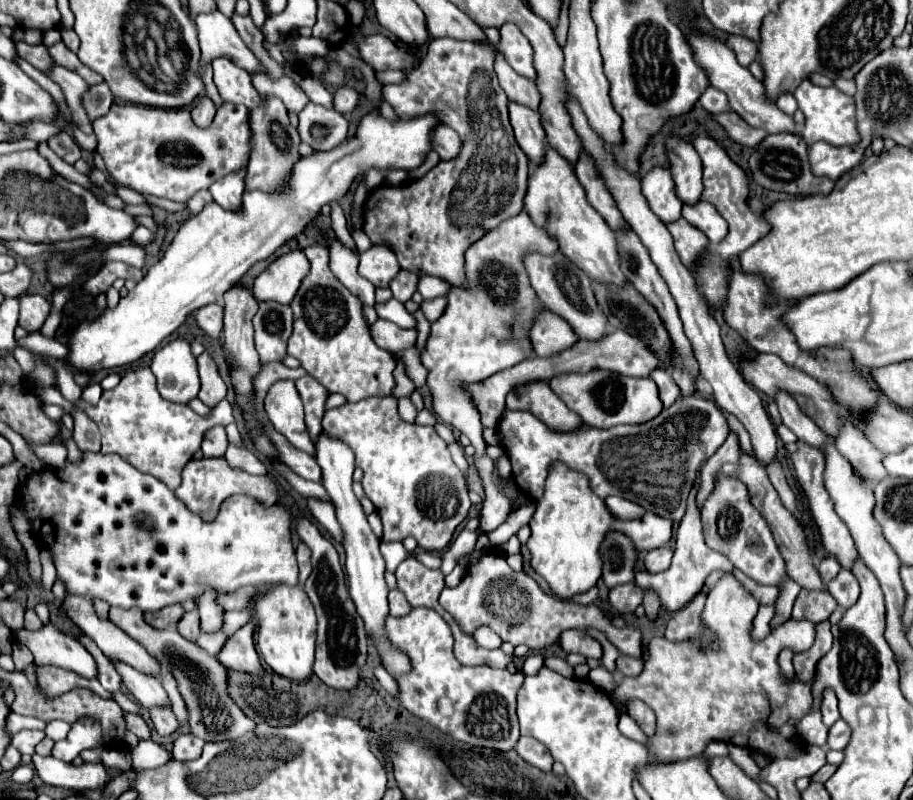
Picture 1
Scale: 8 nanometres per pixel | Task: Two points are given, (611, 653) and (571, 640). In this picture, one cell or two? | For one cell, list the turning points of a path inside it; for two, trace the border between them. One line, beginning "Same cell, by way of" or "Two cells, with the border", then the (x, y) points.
Two cells, with the border (584, 630), (586, 633), (591, 635), (591, 637), (594, 637), (595, 639), (598, 639), (598, 641), (600, 641), (604, 651), (604, 655), (600, 661)

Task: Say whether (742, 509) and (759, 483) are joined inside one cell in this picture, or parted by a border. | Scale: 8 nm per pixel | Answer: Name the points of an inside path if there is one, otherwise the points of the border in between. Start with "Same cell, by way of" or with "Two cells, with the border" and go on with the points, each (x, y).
Two cells, with the border (737, 476), (747, 485), (752, 505), (766, 518), (774, 541), (784, 558), (787, 575)

